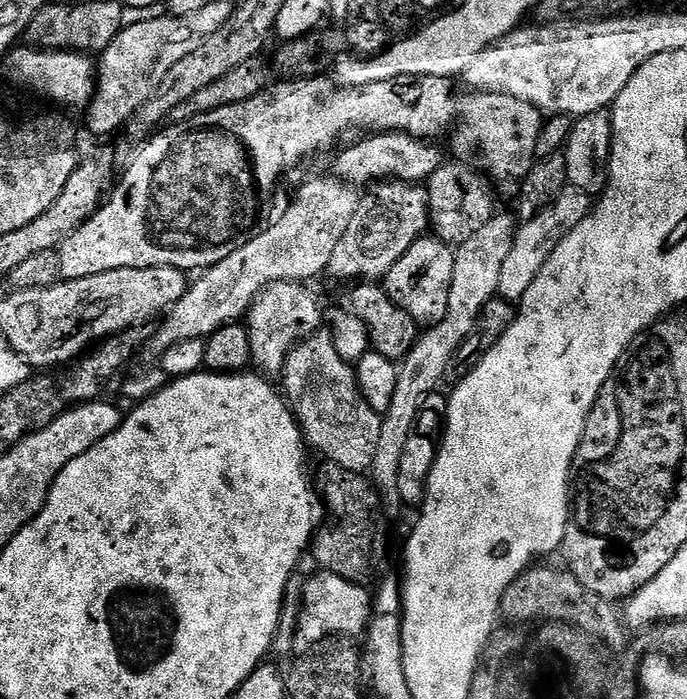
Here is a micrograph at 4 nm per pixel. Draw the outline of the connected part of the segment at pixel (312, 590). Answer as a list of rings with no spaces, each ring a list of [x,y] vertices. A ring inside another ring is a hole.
[[[325,571],[324,576],[316,576],[304,592],[304,609],[300,612],[300,625],[296,628],[297,653],[309,652],[320,640],[332,636],[356,634],[369,627],[374,615],[374,600],[355,580],[347,580],[337,572]]]

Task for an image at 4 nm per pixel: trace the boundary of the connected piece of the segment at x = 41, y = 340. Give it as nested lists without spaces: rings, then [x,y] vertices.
[[[119,268],[93,276],[64,278],[49,288],[26,288],[20,292],[9,292],[2,301],[2,307],[8,311],[8,321],[2,327],[2,332],[21,356],[33,365],[45,364],[48,367],[45,369],[52,370],[55,364],[64,364],[72,359],[75,361],[75,356],[83,348],[91,349],[97,342],[135,329],[140,326],[136,324],[146,323],[159,312],[167,313],[173,304],[188,293],[190,280],[184,276],[187,275],[183,268]]]

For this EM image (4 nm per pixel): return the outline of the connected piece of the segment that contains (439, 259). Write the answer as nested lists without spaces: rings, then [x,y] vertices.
[[[423,236],[385,275],[385,293],[401,308],[406,309],[419,325],[435,325],[447,314],[449,292],[455,274],[455,262],[456,255],[451,245],[438,236]]]

